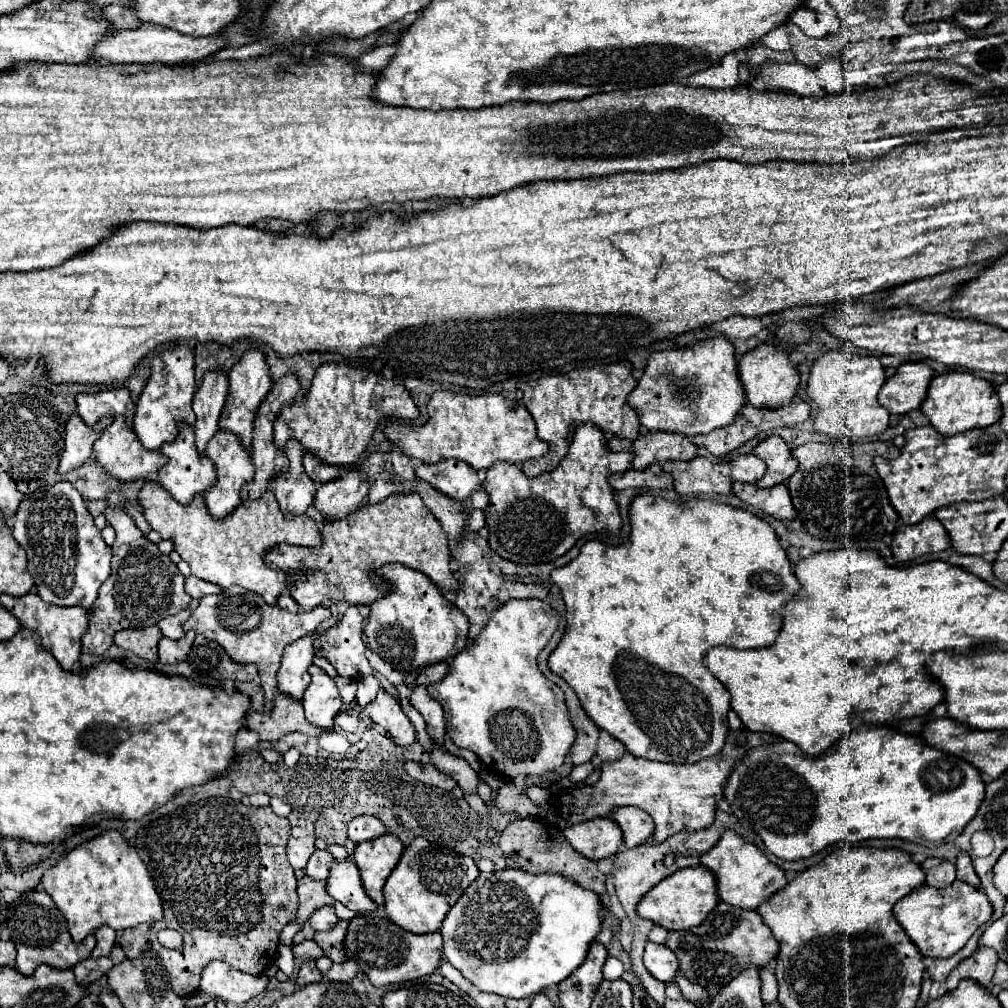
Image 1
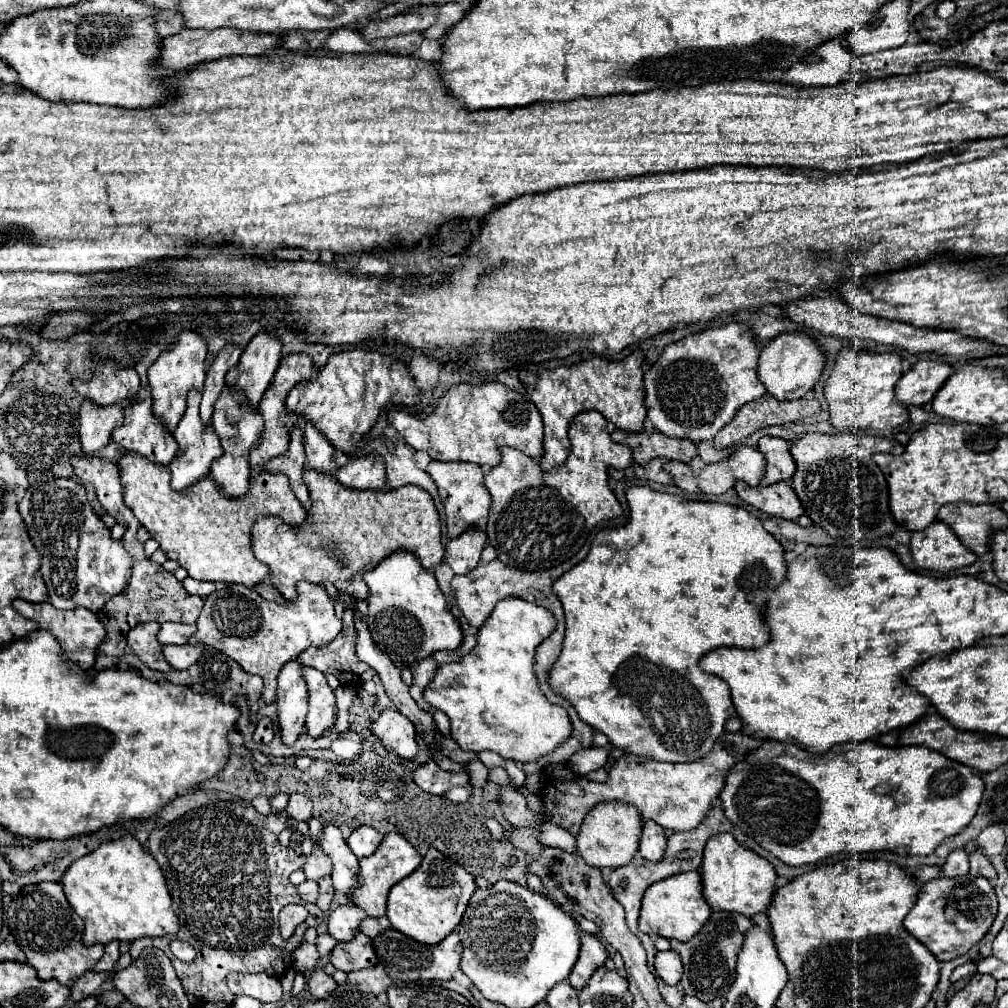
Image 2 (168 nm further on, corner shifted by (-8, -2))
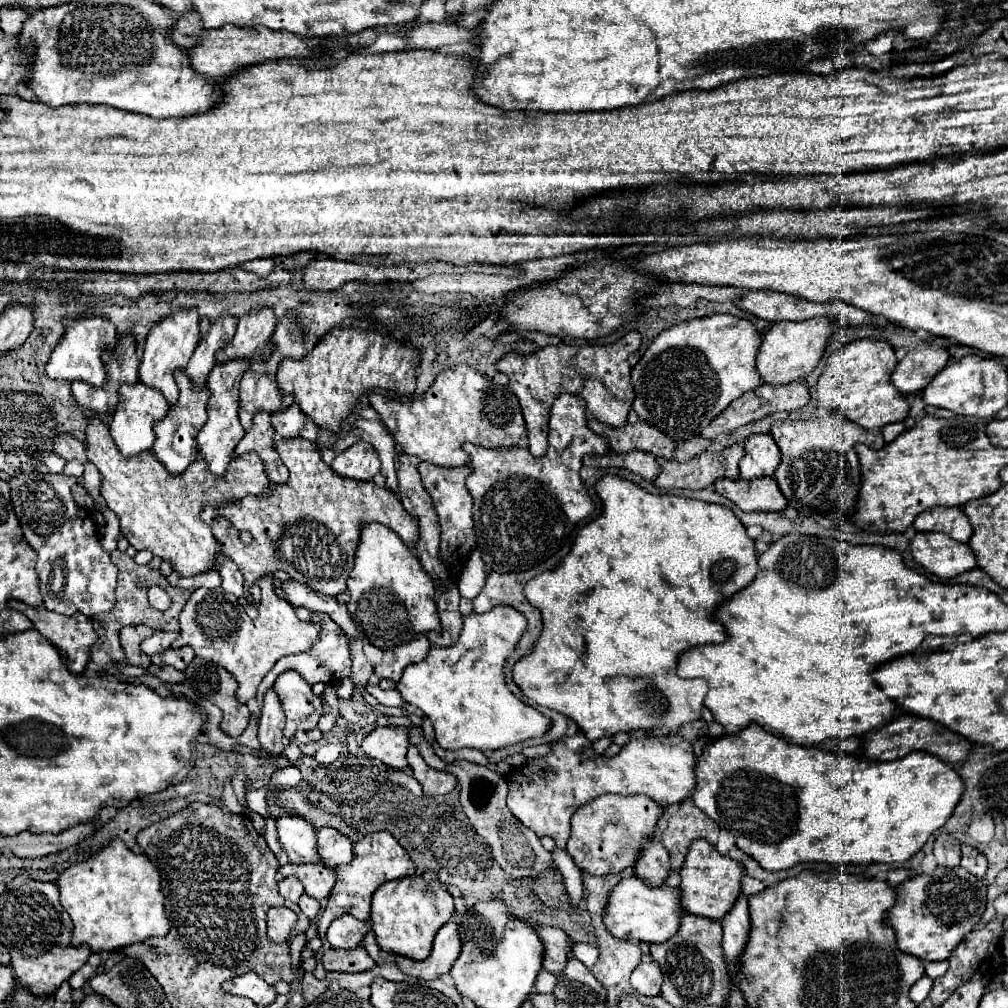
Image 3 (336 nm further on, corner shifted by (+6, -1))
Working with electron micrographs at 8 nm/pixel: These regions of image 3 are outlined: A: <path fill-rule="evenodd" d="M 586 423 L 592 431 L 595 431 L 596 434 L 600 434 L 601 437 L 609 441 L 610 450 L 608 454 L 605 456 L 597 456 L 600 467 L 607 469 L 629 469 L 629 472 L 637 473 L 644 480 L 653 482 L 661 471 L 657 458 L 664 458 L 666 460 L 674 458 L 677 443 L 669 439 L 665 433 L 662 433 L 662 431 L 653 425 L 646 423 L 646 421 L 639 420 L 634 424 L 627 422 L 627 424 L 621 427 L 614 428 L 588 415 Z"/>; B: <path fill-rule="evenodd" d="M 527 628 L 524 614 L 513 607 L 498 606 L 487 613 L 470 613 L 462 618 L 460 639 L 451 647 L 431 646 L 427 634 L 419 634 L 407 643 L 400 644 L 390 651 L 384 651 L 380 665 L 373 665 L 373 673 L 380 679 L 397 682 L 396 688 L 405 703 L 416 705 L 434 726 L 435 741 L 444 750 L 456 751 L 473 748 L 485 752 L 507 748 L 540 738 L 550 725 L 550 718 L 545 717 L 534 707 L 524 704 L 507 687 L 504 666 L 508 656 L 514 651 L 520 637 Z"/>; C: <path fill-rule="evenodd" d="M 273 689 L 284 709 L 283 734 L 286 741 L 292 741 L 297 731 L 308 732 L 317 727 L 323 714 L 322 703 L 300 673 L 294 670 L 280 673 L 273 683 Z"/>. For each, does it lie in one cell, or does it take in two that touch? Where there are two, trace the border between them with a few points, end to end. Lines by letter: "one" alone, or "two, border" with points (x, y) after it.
A: two, border (610, 449), (621, 453), (638, 448), (651, 452), (657, 457)
B: two, border (431, 646), (421, 660), (412, 662), (402, 671), (397, 682)
C: one

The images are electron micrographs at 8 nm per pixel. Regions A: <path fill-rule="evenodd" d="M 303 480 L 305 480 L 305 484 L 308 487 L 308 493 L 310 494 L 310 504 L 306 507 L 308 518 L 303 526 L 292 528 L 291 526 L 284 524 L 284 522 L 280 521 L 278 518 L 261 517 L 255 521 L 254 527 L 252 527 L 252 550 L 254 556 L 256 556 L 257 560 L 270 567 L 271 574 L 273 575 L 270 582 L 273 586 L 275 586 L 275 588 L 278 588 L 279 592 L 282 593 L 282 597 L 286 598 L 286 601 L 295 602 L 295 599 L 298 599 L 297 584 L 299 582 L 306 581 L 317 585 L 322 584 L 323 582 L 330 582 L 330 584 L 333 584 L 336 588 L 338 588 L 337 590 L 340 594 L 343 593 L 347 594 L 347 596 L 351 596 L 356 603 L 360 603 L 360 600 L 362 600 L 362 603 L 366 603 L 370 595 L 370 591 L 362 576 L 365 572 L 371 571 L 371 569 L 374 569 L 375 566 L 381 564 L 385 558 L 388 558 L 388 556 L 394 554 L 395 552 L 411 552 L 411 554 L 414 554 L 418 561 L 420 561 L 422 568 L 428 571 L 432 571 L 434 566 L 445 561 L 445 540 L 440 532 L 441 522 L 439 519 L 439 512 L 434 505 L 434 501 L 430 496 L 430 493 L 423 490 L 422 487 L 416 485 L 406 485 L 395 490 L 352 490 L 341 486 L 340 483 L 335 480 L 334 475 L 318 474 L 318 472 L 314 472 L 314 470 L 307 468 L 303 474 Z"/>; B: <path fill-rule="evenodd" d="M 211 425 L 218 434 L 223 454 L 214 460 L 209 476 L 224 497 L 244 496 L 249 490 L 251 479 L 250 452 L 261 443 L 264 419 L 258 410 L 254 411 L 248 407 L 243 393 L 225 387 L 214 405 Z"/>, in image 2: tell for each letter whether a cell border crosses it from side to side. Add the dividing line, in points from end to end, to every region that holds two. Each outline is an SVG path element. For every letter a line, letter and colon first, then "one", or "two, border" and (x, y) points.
A: one
B: one

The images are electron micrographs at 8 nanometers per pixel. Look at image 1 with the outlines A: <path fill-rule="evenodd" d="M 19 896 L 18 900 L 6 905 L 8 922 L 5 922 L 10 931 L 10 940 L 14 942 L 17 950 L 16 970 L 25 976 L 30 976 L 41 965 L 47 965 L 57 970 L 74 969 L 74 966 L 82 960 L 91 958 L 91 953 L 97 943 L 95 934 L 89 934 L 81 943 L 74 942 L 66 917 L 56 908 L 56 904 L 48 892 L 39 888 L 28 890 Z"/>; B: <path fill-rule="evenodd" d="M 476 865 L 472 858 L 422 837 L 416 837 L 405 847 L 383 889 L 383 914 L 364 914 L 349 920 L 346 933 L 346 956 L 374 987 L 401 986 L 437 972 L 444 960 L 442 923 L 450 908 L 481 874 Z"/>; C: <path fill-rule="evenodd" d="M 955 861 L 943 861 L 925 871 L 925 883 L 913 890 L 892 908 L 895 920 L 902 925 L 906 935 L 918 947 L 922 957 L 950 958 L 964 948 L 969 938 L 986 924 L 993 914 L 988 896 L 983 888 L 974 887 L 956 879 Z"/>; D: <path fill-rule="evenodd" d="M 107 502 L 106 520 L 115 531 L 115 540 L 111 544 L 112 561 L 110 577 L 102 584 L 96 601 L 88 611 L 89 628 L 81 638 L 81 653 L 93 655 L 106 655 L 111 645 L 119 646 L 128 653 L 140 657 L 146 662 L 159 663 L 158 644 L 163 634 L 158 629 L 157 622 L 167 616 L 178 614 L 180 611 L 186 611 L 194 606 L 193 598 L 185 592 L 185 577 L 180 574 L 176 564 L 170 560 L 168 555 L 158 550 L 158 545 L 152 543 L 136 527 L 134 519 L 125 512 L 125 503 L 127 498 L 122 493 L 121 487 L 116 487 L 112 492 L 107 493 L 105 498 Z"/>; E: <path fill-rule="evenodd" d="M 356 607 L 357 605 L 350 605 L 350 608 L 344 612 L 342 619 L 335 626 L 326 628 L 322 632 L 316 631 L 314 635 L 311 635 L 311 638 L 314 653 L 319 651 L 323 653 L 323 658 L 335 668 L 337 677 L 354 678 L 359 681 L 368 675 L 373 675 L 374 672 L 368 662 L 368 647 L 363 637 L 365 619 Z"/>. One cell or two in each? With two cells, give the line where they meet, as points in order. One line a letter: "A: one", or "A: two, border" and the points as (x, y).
A: one
B: two, border (383, 913), (397, 925), (413, 933), (421, 934), (440, 931)
C: two, border (957, 879), (944, 887), (934, 887), (925, 883)
D: two, border (156, 625), (120, 629), (111, 638), (112, 643)
E: one

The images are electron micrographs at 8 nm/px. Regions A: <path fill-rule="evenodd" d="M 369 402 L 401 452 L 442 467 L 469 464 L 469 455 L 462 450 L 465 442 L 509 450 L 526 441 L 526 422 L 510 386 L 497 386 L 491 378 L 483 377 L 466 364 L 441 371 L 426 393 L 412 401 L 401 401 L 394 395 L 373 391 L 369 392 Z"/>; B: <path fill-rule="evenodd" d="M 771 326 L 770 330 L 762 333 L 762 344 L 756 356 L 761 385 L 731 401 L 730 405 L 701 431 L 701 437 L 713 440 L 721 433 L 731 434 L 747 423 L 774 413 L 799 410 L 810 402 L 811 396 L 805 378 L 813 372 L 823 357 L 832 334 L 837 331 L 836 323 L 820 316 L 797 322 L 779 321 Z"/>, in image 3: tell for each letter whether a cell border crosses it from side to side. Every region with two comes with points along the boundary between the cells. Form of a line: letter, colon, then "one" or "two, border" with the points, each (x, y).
A: one
B: two, border (804, 380), (793, 380), (781, 384), (761, 382)

